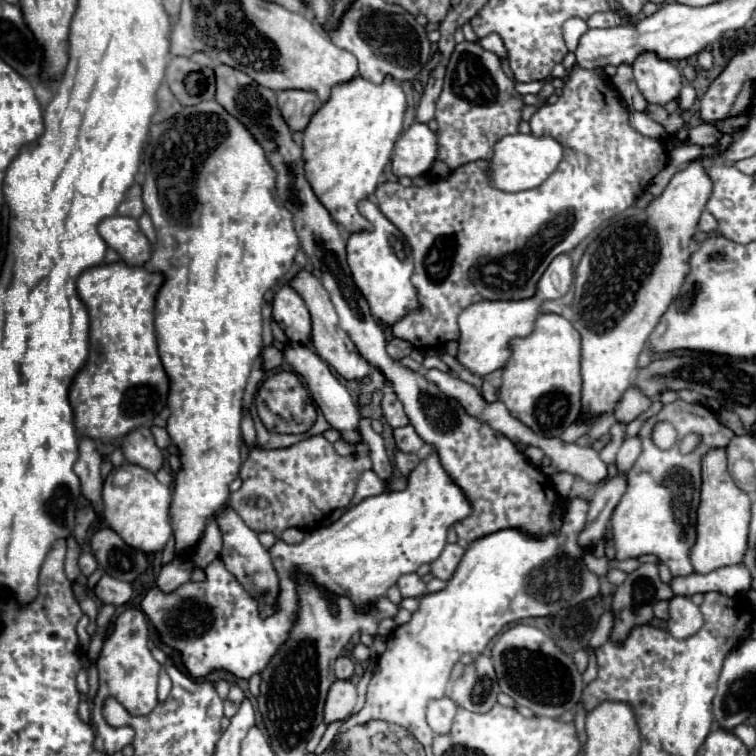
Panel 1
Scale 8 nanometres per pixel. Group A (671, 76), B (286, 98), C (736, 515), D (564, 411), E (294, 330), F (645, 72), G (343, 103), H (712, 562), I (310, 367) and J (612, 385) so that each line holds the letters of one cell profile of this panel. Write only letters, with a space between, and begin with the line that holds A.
A F
B
C H
D
E
G
I
J

